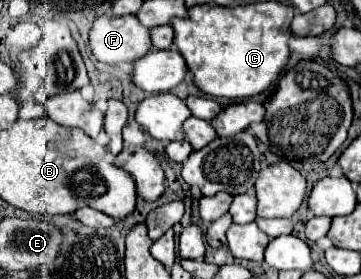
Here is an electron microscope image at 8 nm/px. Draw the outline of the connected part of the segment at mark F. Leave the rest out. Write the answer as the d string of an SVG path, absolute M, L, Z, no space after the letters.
M101 16L93 24L93 30L89 34L89 42L91 42L93 56L105 64L135 62L137 58L145 56L153 46L149 40L149 28L141 26L137 16Z

